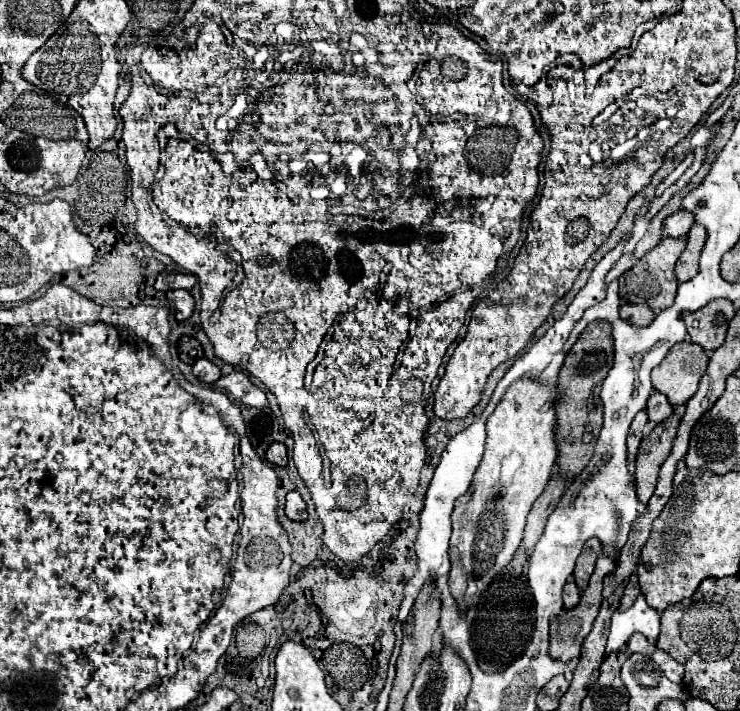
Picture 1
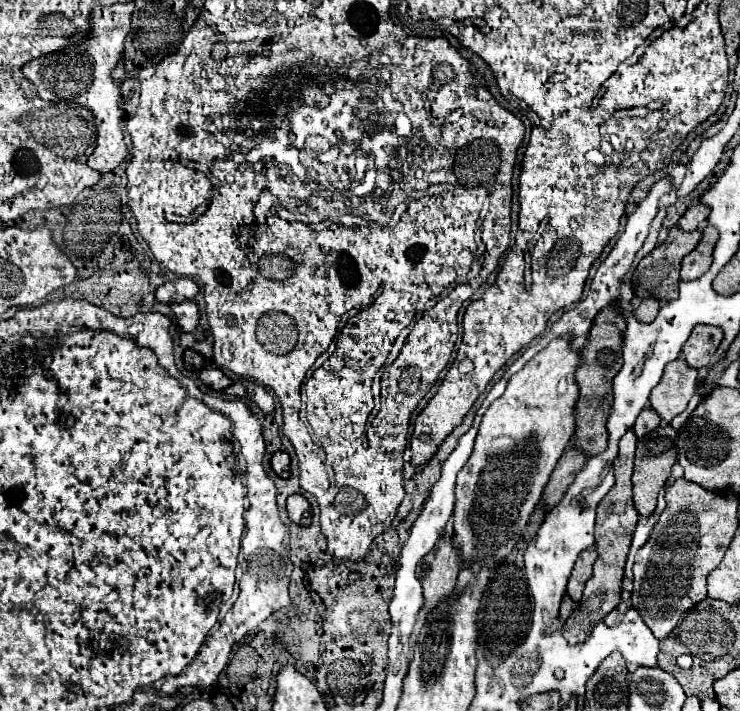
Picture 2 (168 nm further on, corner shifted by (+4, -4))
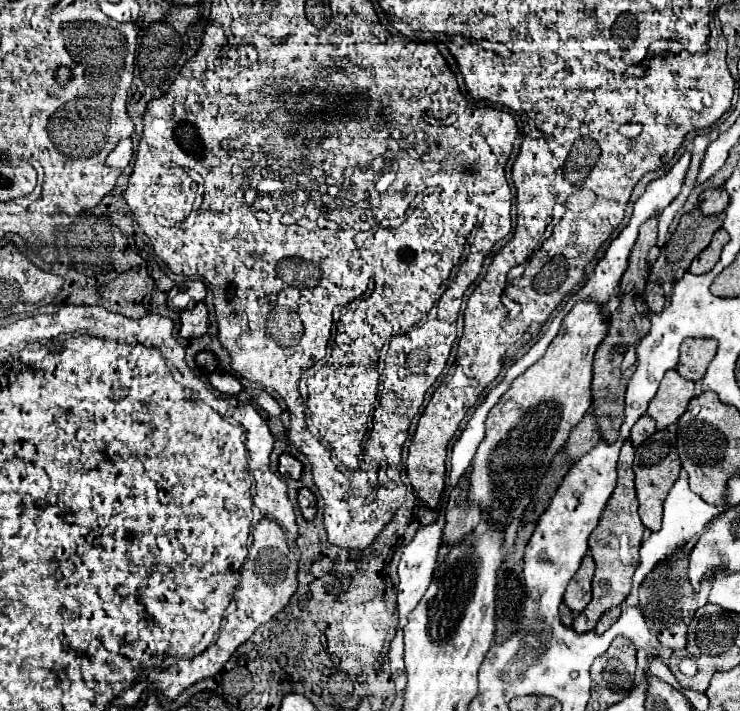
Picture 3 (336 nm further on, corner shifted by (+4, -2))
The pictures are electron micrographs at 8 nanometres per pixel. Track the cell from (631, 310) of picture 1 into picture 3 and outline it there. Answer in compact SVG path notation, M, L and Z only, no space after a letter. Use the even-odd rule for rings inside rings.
M647 282L647 288L645 288L645 300L649 302L651 312L661 312L663 306L665 306L665 292L663 292L661 284Z

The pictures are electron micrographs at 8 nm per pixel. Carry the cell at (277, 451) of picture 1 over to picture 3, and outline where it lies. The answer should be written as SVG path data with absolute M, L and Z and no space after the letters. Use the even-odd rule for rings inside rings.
M281 454L281 458L279 458L279 472L281 472L281 476L285 476L285 478L293 478L293 480L299 480L301 478L301 474L303 474L303 464L295 458L295 456L291 456L291 454Z

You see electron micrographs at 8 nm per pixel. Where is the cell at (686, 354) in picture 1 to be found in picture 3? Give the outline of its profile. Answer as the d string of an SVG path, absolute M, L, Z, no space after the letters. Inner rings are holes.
M669 370L661 380L657 396L649 404L647 414L657 422L657 430L665 430L675 424L687 410L689 400L693 398L695 384L681 378L677 370Z

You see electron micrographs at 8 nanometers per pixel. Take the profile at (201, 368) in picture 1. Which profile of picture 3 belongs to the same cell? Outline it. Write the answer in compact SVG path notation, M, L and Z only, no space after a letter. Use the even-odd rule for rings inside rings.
M215 370L211 376L209 376L209 382L213 388L217 388L219 392L223 394L239 394L243 390L241 382L237 380L237 376L229 374L229 372L221 372L221 370Z

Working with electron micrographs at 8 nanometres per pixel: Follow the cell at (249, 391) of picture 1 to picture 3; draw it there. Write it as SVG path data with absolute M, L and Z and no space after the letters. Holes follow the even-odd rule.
M265 391L255 392L255 402L259 404L270 416L278 417L281 414L281 408L276 400Z

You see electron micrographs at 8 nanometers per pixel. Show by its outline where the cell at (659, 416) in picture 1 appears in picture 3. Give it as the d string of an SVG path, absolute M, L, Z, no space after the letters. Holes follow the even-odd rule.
M647 414L641 416L641 418L635 422L633 430L631 430L631 444L637 448L637 446L643 444L653 432L655 432L655 422L653 422L653 418L649 418Z

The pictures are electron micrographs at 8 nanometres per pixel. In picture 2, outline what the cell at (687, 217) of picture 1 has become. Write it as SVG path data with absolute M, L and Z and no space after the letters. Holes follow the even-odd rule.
M691 204L685 214L679 218L679 228L685 232L693 232L699 228L699 224L705 222L705 218L709 216L709 208L705 204Z

